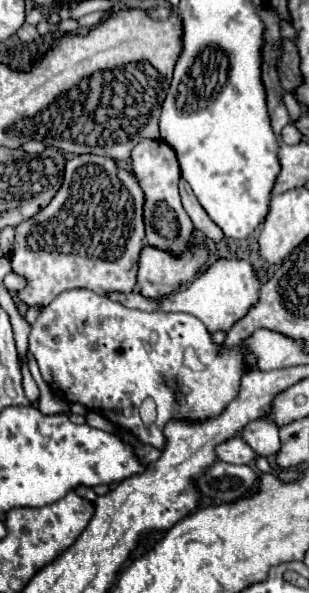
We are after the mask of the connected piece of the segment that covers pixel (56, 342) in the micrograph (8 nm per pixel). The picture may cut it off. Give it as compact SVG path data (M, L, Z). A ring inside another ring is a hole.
M68 290L62 292L48 304L38 320L32 324L30 332L30 352L38 354L38 366L44 382L62 396L66 402L80 402L88 408L88 390L96 396L98 414L106 416L116 426L132 432L140 442L148 442L156 448L164 448L162 426L172 420L172 416L184 416L184 412L196 412L196 416L216 416L228 400L236 398L236 388L240 388L240 376L246 372L246 364L240 348L230 348L222 352L222 346L212 342L208 330L200 320L180 312L142 312L136 308L126 308L106 296L98 296L92 290ZM186 348L194 348L206 370L184 374L180 366L184 362ZM152 396L158 404L158 422L146 426L140 420L138 408L144 398Z

